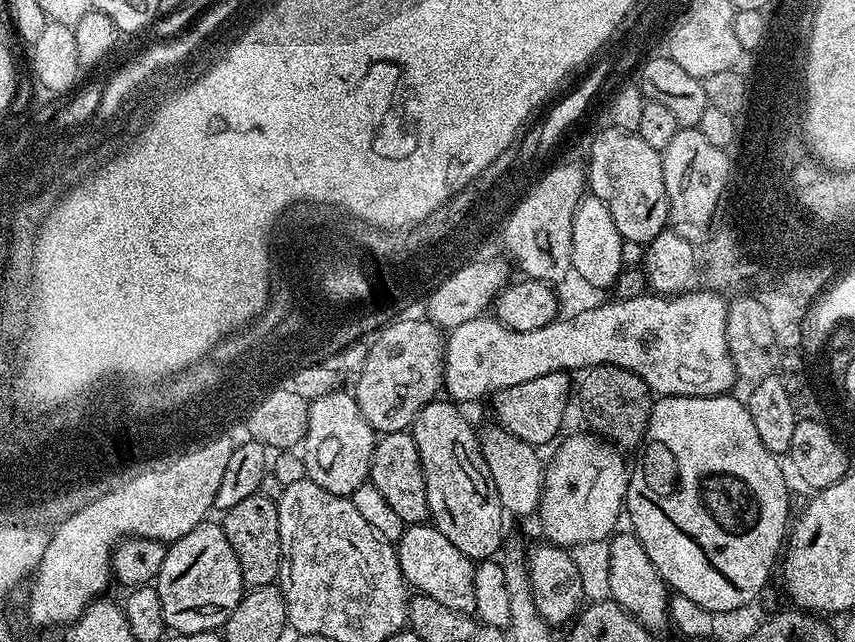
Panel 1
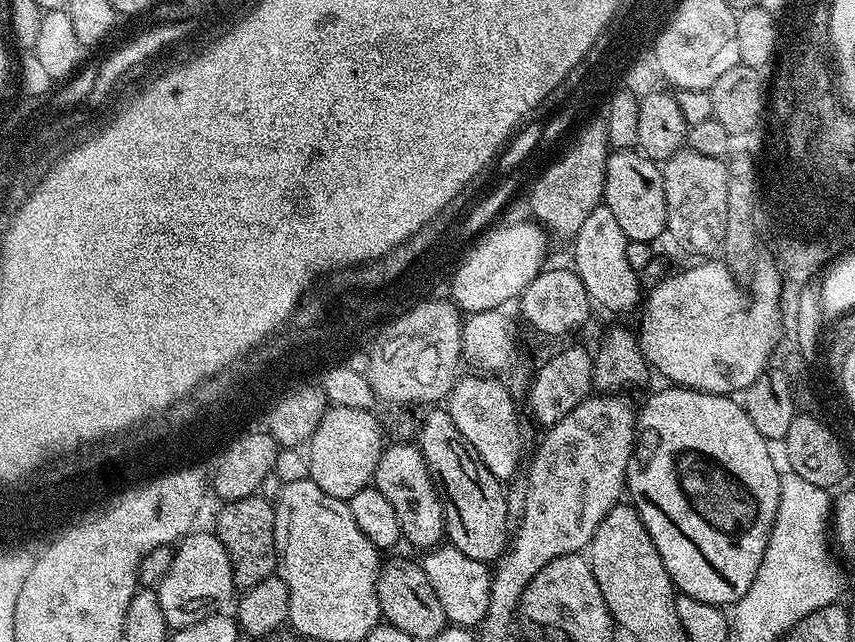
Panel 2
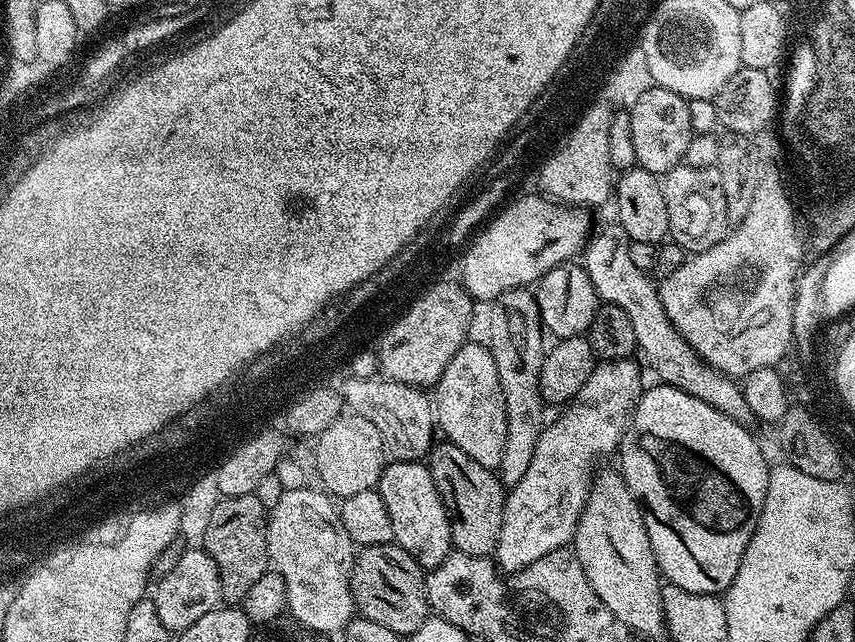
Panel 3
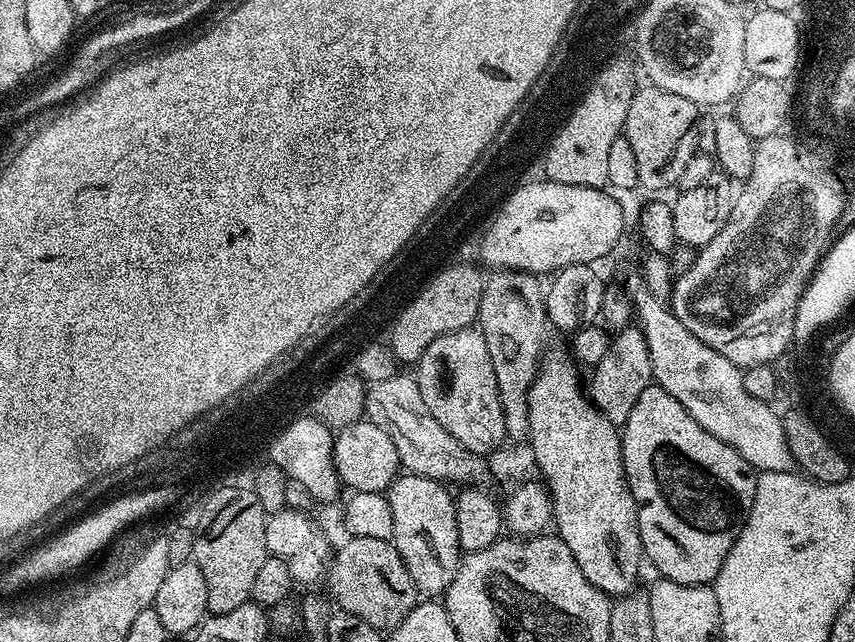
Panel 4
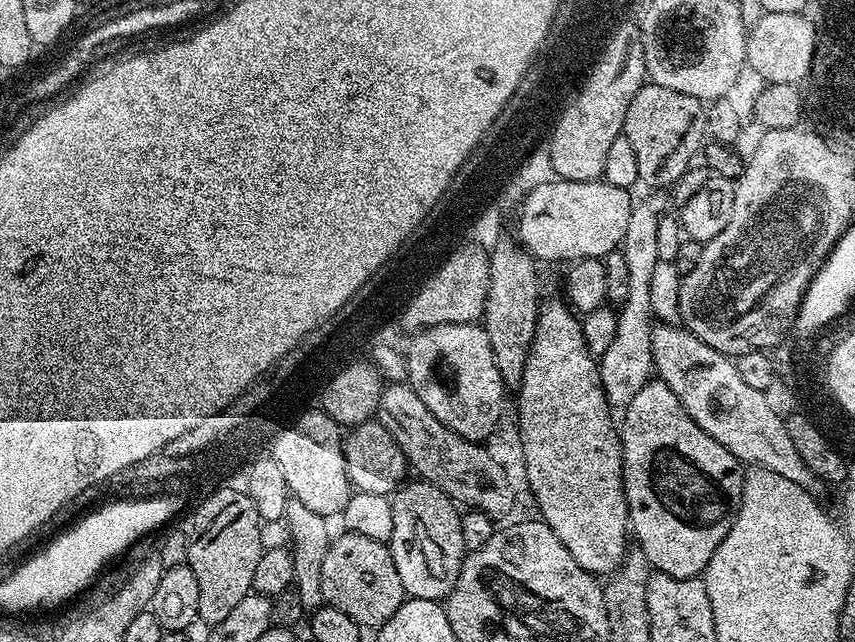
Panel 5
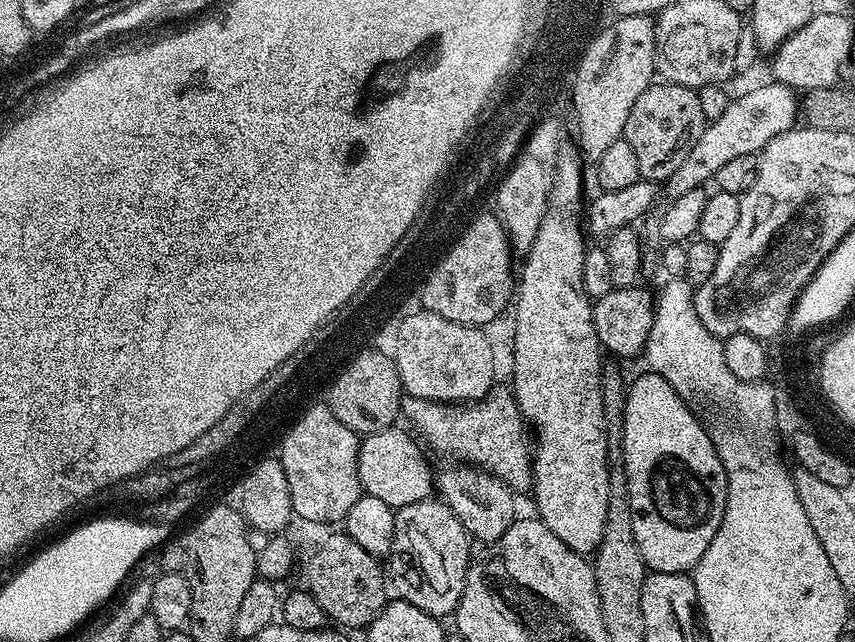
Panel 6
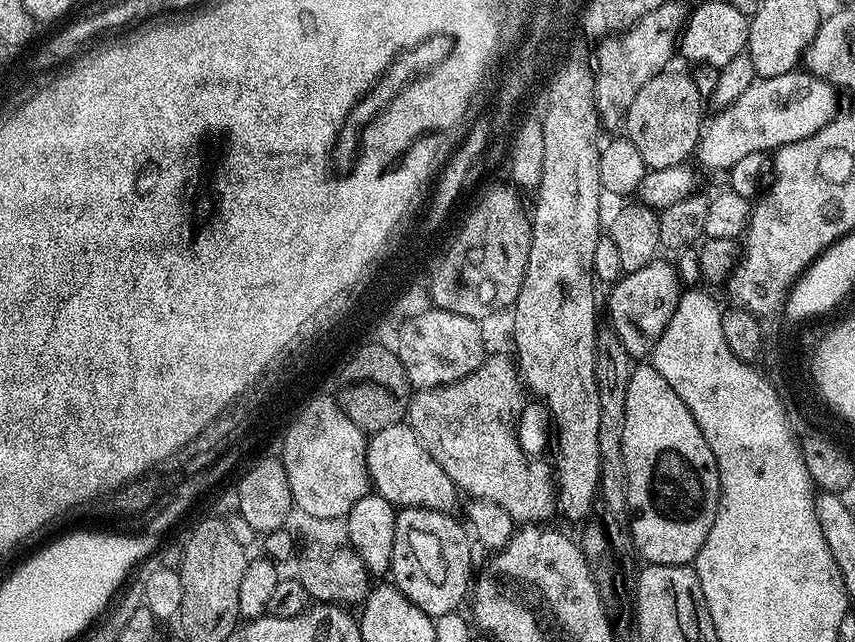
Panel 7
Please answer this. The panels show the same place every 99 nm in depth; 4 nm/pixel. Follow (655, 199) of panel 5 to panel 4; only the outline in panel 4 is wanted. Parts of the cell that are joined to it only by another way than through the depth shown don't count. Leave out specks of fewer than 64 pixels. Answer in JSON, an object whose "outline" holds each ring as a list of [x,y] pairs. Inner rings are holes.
{"outline":[[[629,326],[611,337],[606,354],[591,369],[592,392],[590,399],[597,411],[612,424],[623,426],[634,410],[634,402],[638,402],[638,394],[653,383],[650,350],[646,346],[646,338],[639,327]]]}

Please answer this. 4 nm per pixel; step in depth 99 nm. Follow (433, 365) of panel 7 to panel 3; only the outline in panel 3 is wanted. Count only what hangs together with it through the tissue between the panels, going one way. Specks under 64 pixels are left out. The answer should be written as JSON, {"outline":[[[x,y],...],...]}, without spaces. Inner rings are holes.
{"outline":[[[465,342],[450,358],[446,370],[434,385],[434,415],[439,431],[444,431],[447,443],[466,450],[474,462],[493,470],[499,469],[506,447],[506,405],[502,396],[498,371],[487,343]]]}

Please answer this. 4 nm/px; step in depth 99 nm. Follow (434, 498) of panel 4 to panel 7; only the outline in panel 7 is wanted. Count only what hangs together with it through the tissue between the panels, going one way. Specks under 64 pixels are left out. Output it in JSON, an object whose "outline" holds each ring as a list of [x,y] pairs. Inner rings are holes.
{"outline":[[[402,508],[396,513],[391,583],[410,598],[414,606],[433,618],[457,611],[463,600],[465,603],[474,580],[473,545],[468,544],[469,533],[464,533],[463,526],[454,517],[447,512],[425,508]]]}

